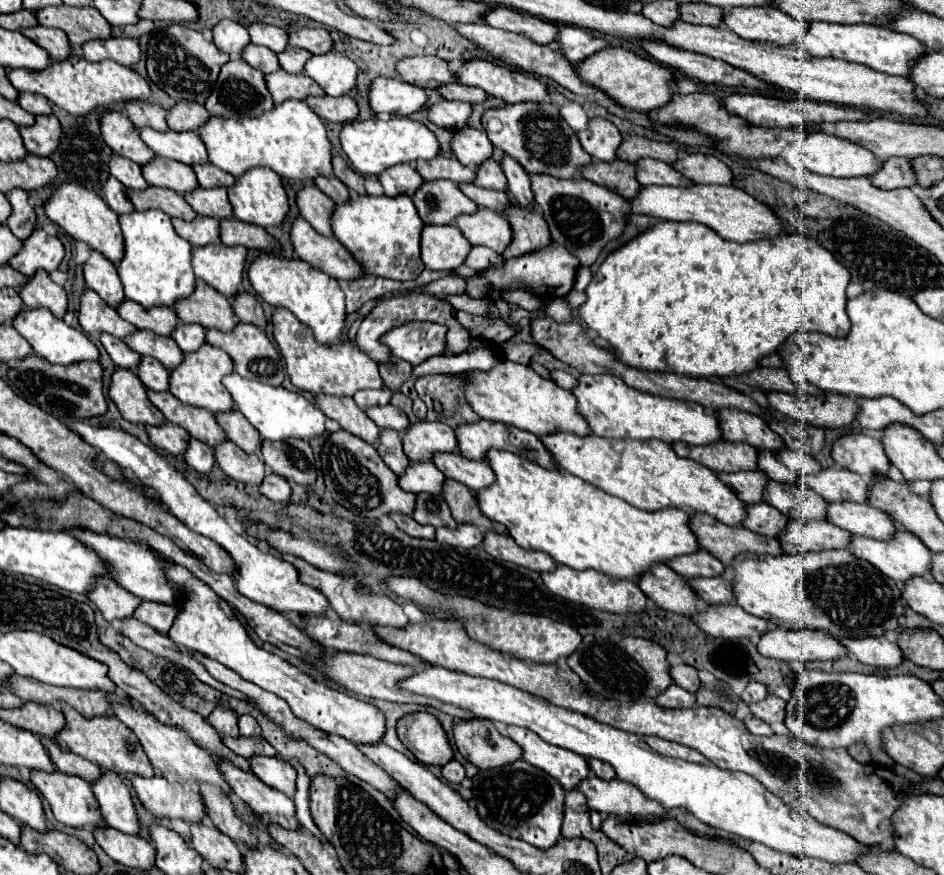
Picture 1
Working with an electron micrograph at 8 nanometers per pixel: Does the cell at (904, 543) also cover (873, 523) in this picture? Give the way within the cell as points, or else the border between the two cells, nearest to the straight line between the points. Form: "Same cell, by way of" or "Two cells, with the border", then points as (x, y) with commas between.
Two cells, with the border (851, 535), (859, 535), (869, 537), (872, 539), (879, 539), (881, 542), (889, 542), (894, 538), (897, 528)

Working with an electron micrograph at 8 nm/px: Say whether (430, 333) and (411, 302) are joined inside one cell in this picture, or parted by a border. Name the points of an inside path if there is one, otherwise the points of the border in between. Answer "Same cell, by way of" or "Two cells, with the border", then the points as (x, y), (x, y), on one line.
Two cells, with the border (391, 354), (390, 348), (383, 342), (383, 336), (393, 328), (407, 322), (432, 322), (446, 325), (448, 327), (447, 354)

